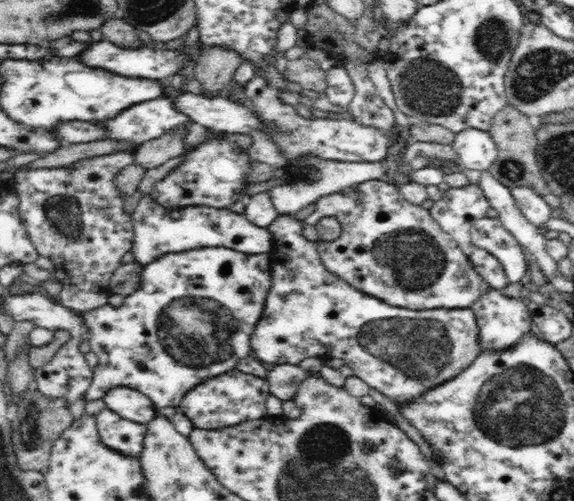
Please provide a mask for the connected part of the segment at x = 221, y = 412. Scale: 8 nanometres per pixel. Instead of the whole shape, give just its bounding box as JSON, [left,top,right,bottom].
[178,369,268,430]

